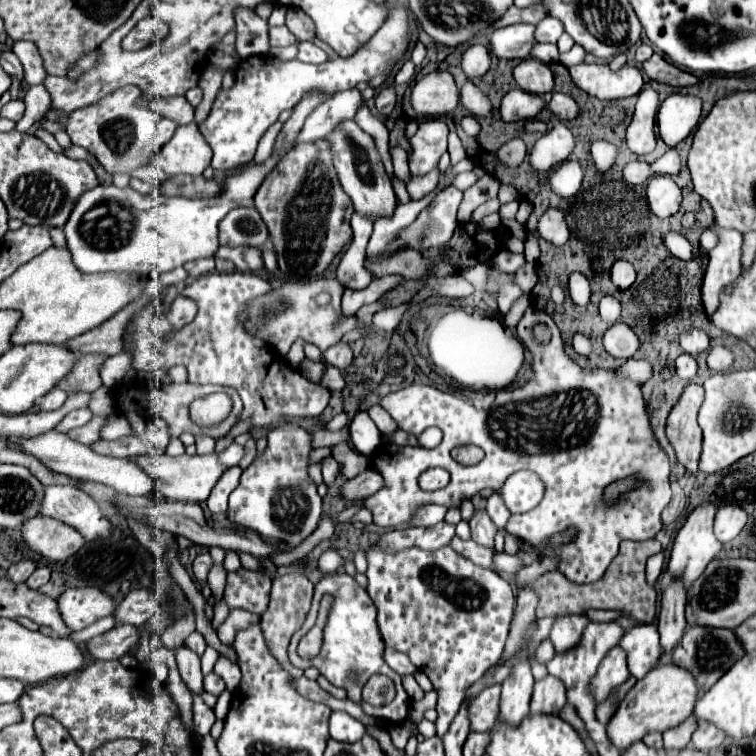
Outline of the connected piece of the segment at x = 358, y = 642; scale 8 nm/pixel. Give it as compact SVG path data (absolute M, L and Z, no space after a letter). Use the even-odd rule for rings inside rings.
M324 575L318 583L316 583L316 589L314 589L314 599L312 599L312 609L302 625L302 629L298 629L290 641L290 647L288 647L288 657L290 657L290 663L294 667L302 667L302 669L308 669L308 667L316 667L332 685L336 687L344 687L348 691L348 699L356 701L362 705L364 713L370 715L370 717L382 717L382 719L388 719L388 721L404 721L408 717L408 707L410 707L410 697L406 695L404 687L402 687L402 681L400 681L400 675L394 675L394 671L390 671L390 667L386 667L384 659L382 659L382 647L384 647L384 641L380 637L380 631L378 631L378 625L376 625L376 607L372 603L372 599L368 597L366 589L362 589L350 575ZM324 593L330 593L334 595L334 605L332 605L332 611L330 611L330 617L328 617L328 623L326 623L326 629L324 629L324 645L322 645L322 651L320 655L316 655L314 659L300 659L298 653L296 653L296 645L300 641L302 635L308 633L308 629L312 629L312 621L316 621L316 615L318 615L318 605L320 605L320 597ZM374 673L382 673L382 675L388 675L394 685L396 685L396 699L384 707L372 707L368 703L362 701L362 687L366 683L366 679Z

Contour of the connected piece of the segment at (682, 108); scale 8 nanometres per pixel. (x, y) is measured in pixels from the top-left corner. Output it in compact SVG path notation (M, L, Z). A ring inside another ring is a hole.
M670 95L658 109L658 129L662 141L670 147L684 141L700 119L702 101L694 95Z

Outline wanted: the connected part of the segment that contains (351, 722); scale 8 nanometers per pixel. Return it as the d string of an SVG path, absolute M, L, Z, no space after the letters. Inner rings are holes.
M332 711L330 715L330 737L336 741L354 743L366 735L366 727L348 715L346 711Z

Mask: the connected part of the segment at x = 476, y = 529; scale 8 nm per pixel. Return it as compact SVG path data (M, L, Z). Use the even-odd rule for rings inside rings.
M476 511L474 517L470 519L470 529L472 529L472 541L482 543L486 547L494 547L494 523L486 515L486 511Z

